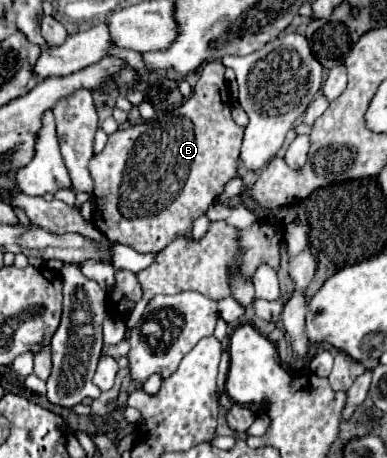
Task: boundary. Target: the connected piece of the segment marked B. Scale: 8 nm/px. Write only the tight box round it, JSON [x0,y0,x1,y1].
[90,62,244,252]

